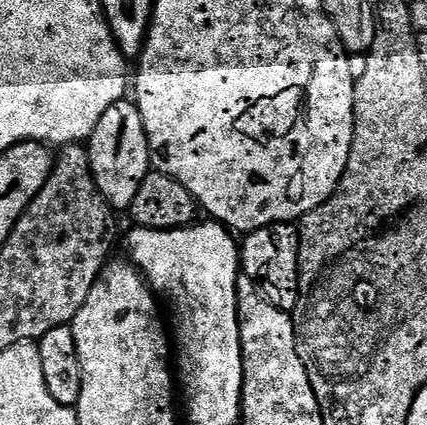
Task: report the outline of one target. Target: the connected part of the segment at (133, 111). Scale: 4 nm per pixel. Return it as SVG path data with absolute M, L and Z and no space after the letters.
M124 98L109 106L109 110L105 110L101 117L101 122L97 122L97 130L93 130L89 151L97 190L107 199L109 207L112 210L130 209L133 198L137 198L137 190L141 190L141 184L153 168L151 147L147 141L145 122L139 113L138 103Z

